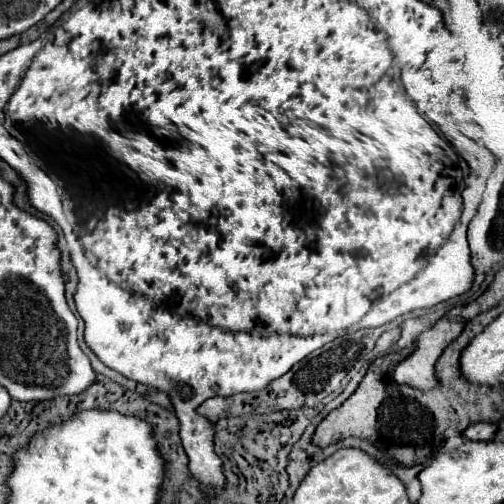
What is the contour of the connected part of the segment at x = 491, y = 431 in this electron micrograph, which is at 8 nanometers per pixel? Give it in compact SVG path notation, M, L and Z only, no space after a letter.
M476 423L464 431L464 437L470 441L492 441L496 435L496 429L498 425L492 425L492 423Z

